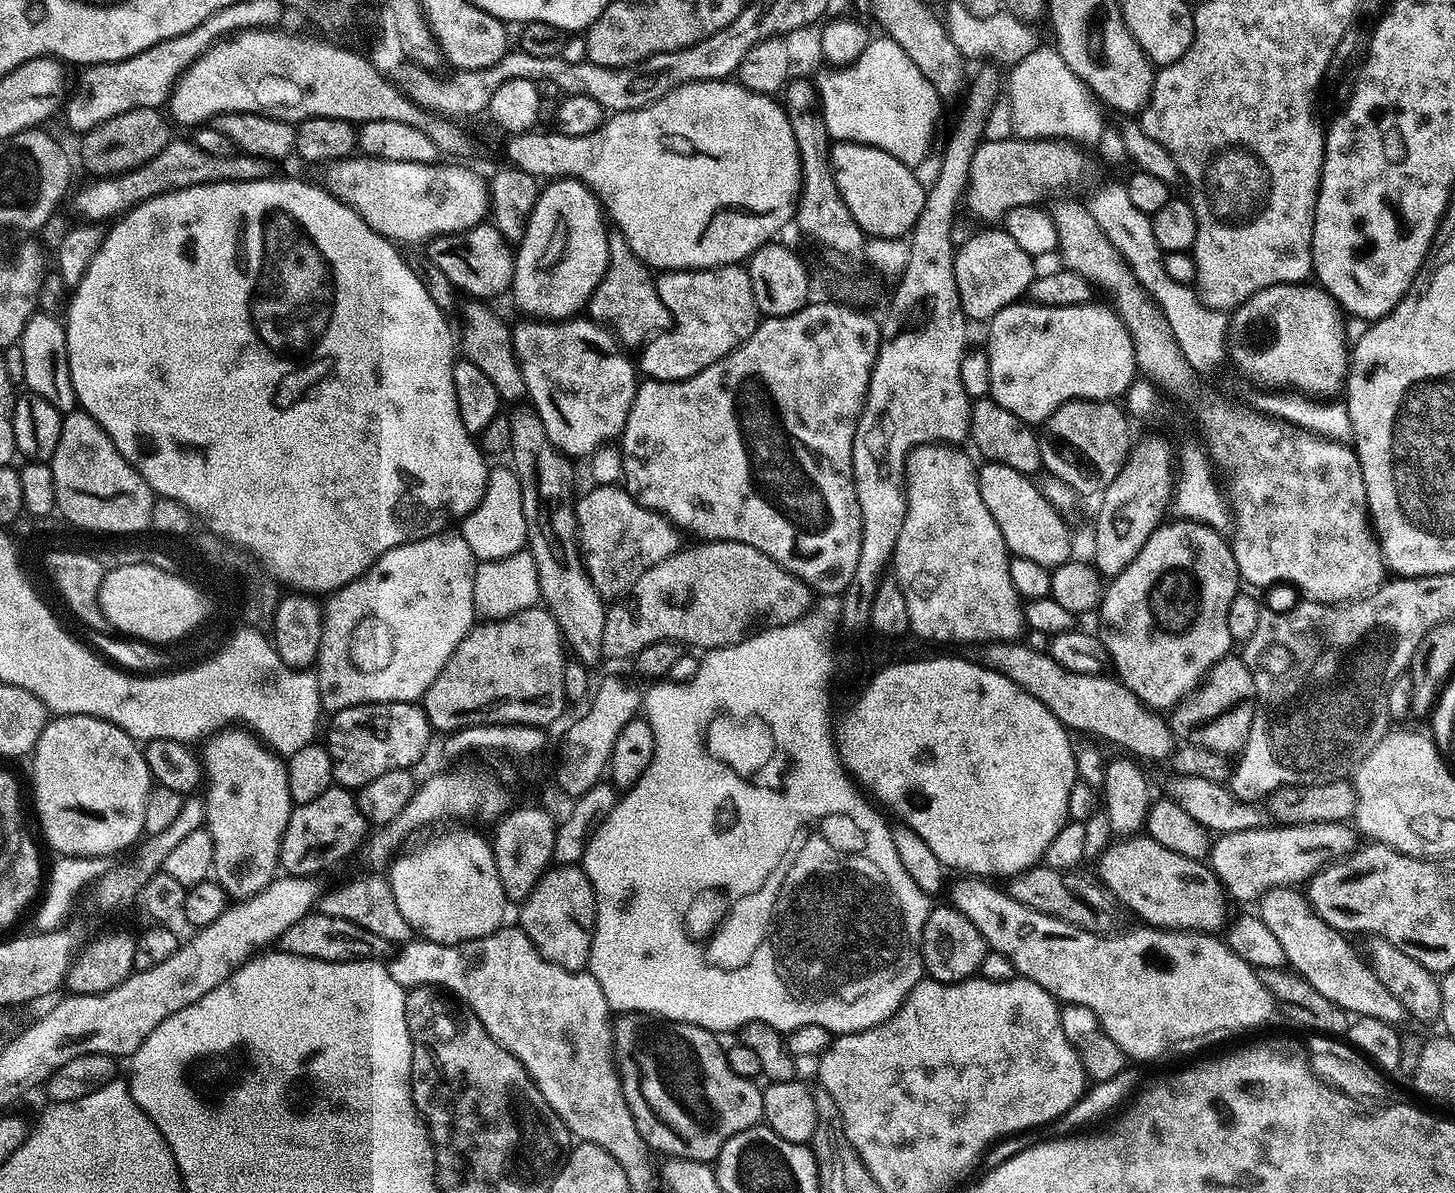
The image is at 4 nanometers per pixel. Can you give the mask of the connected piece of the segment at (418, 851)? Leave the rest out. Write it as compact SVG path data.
M448 832L426 841L405 856L398 856L391 861L392 869L387 869L386 875L394 890L394 902L398 902L398 910L410 922L417 937L435 944L461 944L488 936L505 923L502 878L498 878L492 845L485 837L483 840L476 832Z

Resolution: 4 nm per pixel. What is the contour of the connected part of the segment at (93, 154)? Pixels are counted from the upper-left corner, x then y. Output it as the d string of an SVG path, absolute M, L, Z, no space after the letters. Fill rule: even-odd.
M139 108L126 110L126 114L118 114L106 122L95 124L91 130L79 137L81 162L96 178L120 176L123 172L129 172L150 162L150 158L154 158L154 154L163 150L170 139L169 121L166 116L164 121L163 115L165 116L163 111L155 108Z

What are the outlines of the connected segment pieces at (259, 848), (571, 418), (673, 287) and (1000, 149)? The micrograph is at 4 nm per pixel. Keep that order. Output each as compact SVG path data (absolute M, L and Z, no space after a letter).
M228 726L213 732L203 744L203 779L208 793L203 793L202 799L206 827L214 838L214 878L227 890L233 901L247 900L278 876L280 843L294 807L288 785L288 765L259 736L240 726Z
M528 318L525 324L512 328L514 354L520 364L524 390L531 407L538 414L550 442L569 458L591 457L597 448L615 441L626 426L630 406L634 402L638 372L623 356L621 345L605 325L591 318L573 318L549 322Z
M728 264L724 268L664 270L655 277L655 282L662 302L670 310L673 325L667 332L653 336L639 353L639 371L649 380L690 378L706 370L706 366L714 366L714 362L726 358L726 354L730 354L742 342L746 342L746 338L750 338L750 334L754 334L754 330L760 325L762 317L754 302L754 290L750 290L747 267Z
M991 138L985 139L974 150L974 162L970 162L970 174L968 175L968 186L966 189L966 208L973 212L976 216L981 216L982 219L988 220L984 222L996 222L1004 217L1009 210L1014 207L1026 207L1028 205L1039 205L1041 203L1040 198L1046 192L1054 192L1058 188L1064 188L1067 184L1072 184L1080 175L1084 172L1084 156L1074 144L1065 140L1022 140L1019 138L1011 138L1012 140L991 140Z

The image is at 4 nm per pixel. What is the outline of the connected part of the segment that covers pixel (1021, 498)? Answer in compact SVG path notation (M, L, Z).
M993 460L981 463L976 474L978 494L982 494L982 503L990 510L990 518L998 522L1009 553L1018 558L1030 558L1030 562L1038 562L1038 566L1051 570L1073 559L1072 536L1067 522L1060 517L1063 516L1061 509L1053 506L1044 497L1041 485L1032 480L1035 479L1029 473Z

